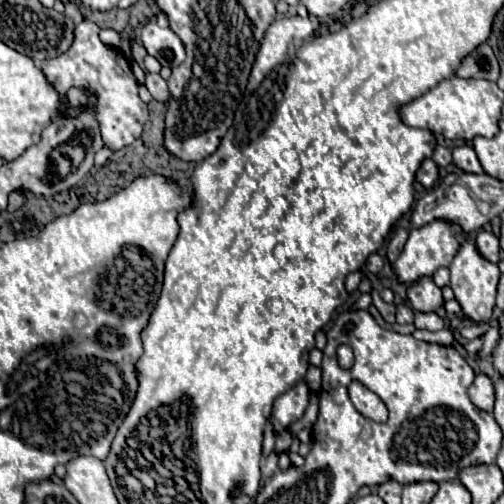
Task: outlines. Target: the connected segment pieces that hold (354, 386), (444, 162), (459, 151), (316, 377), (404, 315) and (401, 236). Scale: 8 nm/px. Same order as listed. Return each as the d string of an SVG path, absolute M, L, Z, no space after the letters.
M353 380L348 386L348 393L354 408L362 416L366 416L374 422L386 422L388 420L388 410L384 406L384 402L360 382Z
M436 146L434 148L434 154L432 154L432 160L440 166L440 168L446 168L450 162L452 162L452 152L444 146Z
M458 146L458 148L454 148L454 164L458 168L462 168L464 172L472 172L472 174L484 172L482 164L480 164L476 152L474 152L474 148L470 148L470 146Z
M310 366L308 372L306 372L306 384L312 392L318 392L320 390L320 368L316 366Z
M406 304L396 306L396 322L398 324L412 324L414 322L414 312Z
M396 228L394 234L392 234L392 238L390 238L390 242L388 242L388 252L386 252L390 262L396 260L396 256L400 256L406 240L408 240L408 230L406 228Z

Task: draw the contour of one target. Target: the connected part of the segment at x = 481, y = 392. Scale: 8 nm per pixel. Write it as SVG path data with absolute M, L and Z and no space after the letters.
M476 374L470 390L470 400L472 404L476 404L480 410L484 412L492 412L492 404L494 404L494 384L486 374Z

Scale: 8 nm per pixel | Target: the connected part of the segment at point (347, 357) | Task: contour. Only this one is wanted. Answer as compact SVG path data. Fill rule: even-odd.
M342 344L338 348L338 362L340 362L340 368L344 368L344 370L350 370L354 366L354 352L350 346Z

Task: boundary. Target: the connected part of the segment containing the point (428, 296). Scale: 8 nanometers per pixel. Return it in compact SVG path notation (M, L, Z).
M424 278L416 284L408 286L408 300L414 312L436 312L444 306L440 288L432 282L432 278Z

